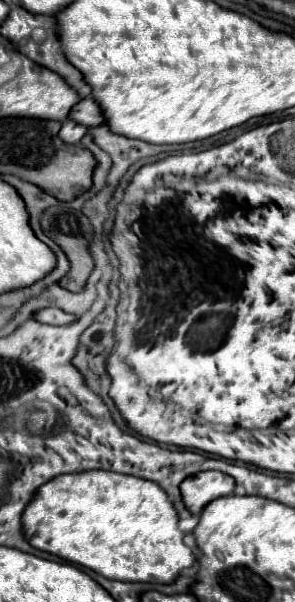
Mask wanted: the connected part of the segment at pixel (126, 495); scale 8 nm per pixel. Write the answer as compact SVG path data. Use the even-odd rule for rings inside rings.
M90 470L84 474L64 474L40 488L32 506L24 510L24 532L28 542L44 552L82 564L110 580L172 584L184 568L196 564L194 552L184 544L184 532L178 528L178 512L166 492L152 480L132 478L126 474Z

